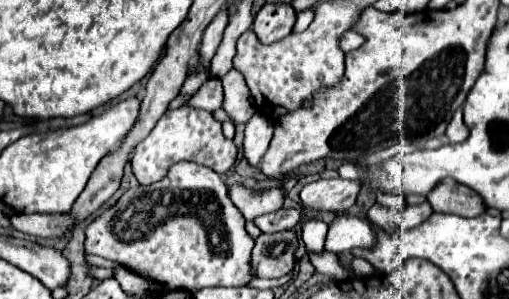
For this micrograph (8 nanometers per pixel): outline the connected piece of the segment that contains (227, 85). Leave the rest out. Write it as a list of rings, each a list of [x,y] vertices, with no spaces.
[[[232,69],[222,77],[222,85],[224,85],[224,111],[230,113],[234,123],[246,123],[256,113],[246,81],[240,77],[240,73],[236,73],[236,69]]]

